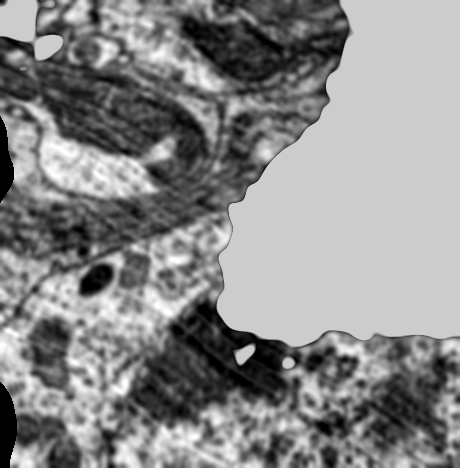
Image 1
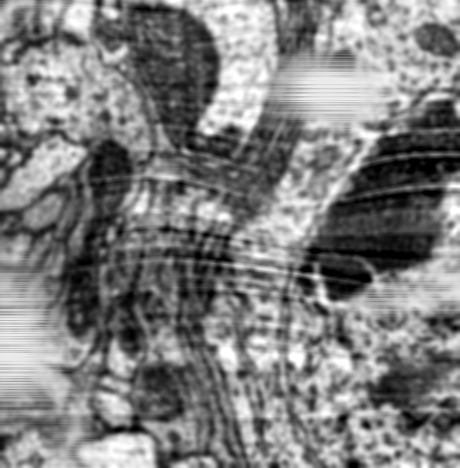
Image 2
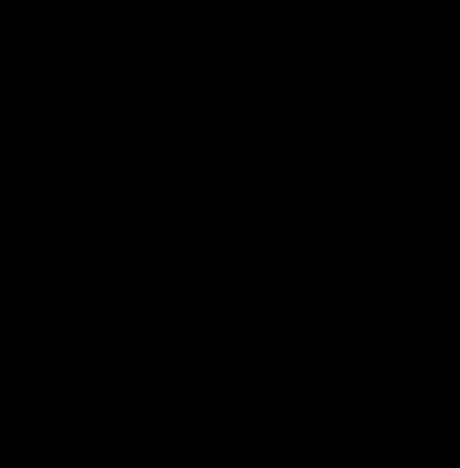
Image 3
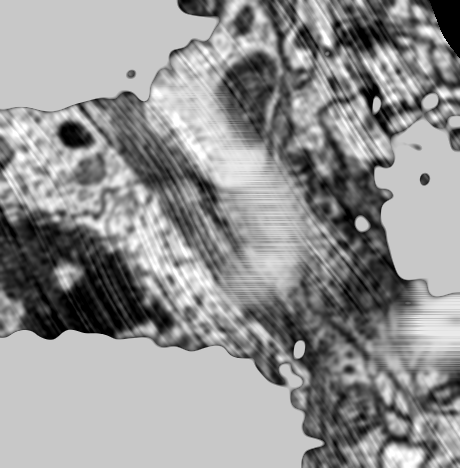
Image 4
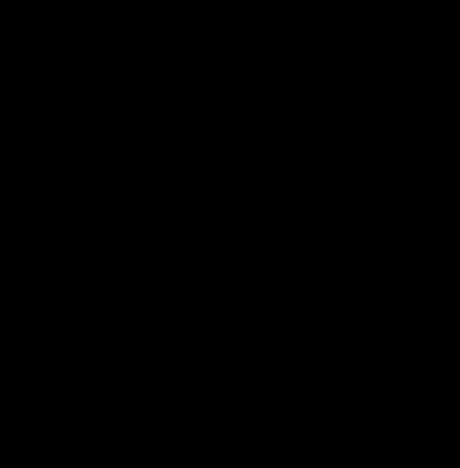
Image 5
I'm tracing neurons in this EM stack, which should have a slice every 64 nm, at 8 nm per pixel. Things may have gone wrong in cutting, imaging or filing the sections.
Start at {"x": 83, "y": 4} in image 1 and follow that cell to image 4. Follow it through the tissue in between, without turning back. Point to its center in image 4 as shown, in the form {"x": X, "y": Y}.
{"x": 319, "y": 6}

